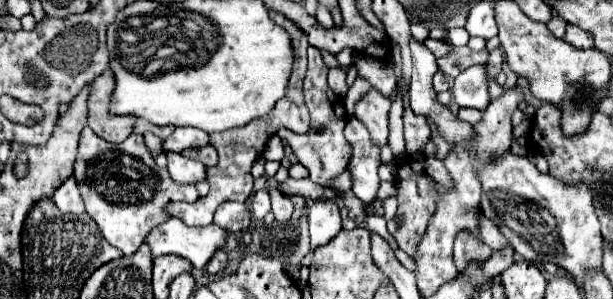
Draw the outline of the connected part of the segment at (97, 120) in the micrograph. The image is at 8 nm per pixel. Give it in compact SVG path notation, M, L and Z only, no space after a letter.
M107 69L93 83L89 83L87 125L101 139L109 143L123 143L123 139L131 135L131 123L135 123L135 117L115 117L109 113L109 95L113 91L113 83L115 79L111 75L111 69Z

